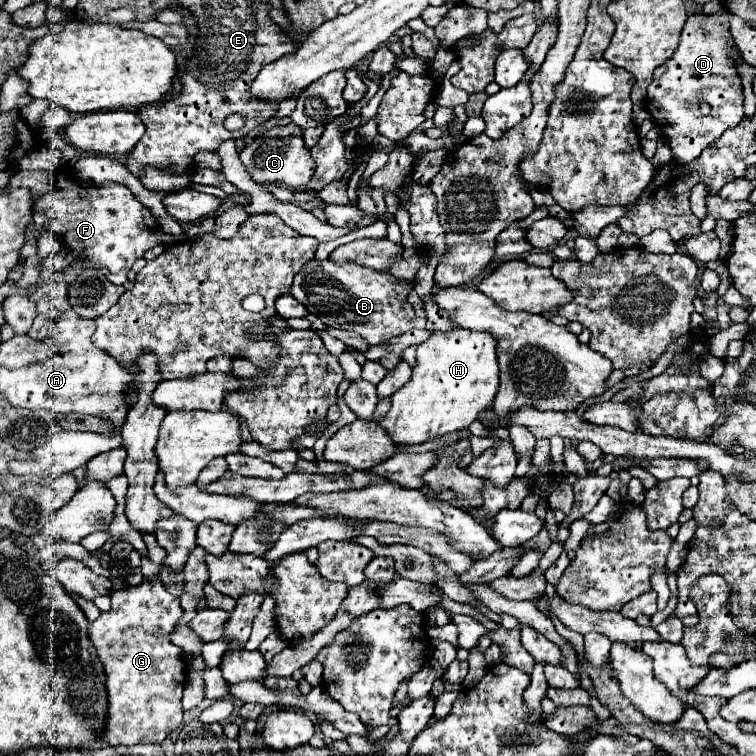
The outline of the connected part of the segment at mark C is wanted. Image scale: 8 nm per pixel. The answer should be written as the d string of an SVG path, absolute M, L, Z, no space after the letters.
M286 124L286 126L280 126L280 130L284 138L262 136L246 144L244 150L240 152L240 160L256 184L262 184L262 186L278 184L286 188L304 188L314 174L314 160L310 156L310 150L302 142L302 128L296 124Z

